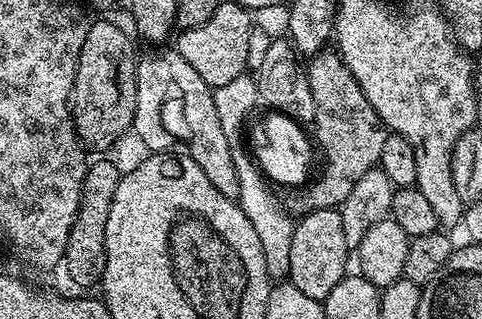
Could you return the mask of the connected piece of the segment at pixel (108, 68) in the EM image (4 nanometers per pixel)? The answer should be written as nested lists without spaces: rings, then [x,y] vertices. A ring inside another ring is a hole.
[[[93,19],[89,23],[86,42],[82,42],[82,54],[78,58],[70,101],[76,134],[85,149],[108,148],[132,127],[138,52],[132,49],[133,37],[129,36],[108,20]]]

